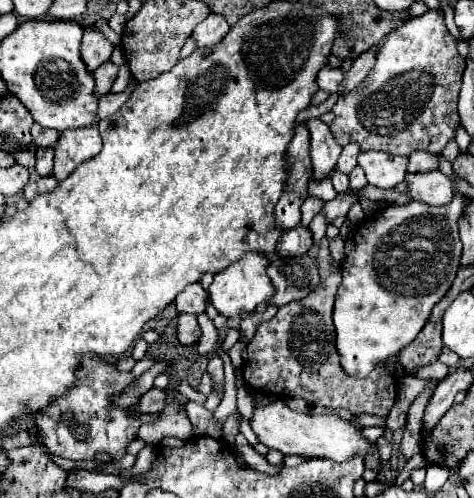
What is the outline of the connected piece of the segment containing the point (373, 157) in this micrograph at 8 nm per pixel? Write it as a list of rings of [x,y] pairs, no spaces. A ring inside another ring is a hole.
[[[362,152],[358,164],[366,172],[368,184],[378,188],[394,188],[406,176],[408,158],[390,156],[386,152]]]

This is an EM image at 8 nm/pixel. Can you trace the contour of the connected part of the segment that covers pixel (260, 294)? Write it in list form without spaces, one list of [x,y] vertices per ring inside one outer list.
[[[244,254],[240,260],[236,260],[234,264],[230,264],[226,270],[218,272],[214,276],[214,282],[210,286],[210,300],[214,304],[214,308],[232,318],[232,316],[240,316],[240,314],[246,314],[246,312],[252,312],[260,302],[268,302],[272,296],[274,296],[274,286],[272,286],[272,280],[268,278],[266,274],[266,268],[268,268],[270,260],[264,256],[264,254]]]

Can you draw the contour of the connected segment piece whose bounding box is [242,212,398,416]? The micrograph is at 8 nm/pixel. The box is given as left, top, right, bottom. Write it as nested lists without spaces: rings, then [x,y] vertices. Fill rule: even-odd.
[[[320,212],[308,226],[314,236],[314,246],[308,254],[318,260],[322,274],[318,290],[310,292],[302,302],[278,308],[278,314],[272,320],[258,326],[256,336],[248,344],[248,362],[242,368],[244,382],[256,392],[268,392],[276,398],[300,396],[308,400],[308,404],[310,400],[316,400],[316,406],[348,408],[352,414],[388,416],[398,390],[394,374],[390,374],[384,364],[378,364],[378,368],[374,368],[366,378],[354,378],[348,376],[340,366],[338,350],[334,346],[336,332],[332,324],[332,310],[342,276],[328,250],[328,224],[330,222]]]

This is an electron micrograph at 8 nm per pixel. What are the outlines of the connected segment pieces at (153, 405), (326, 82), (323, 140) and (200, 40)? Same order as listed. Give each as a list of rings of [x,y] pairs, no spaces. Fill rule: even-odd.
[[[148,390],[142,398],[140,398],[140,404],[138,404],[138,410],[144,412],[144,414],[152,414],[152,412],[160,412],[166,404],[166,390]]]
[[[324,66],[318,74],[318,86],[326,92],[340,92],[340,82],[344,78],[344,72],[342,68],[330,68],[330,66]]]
[[[312,118],[308,120],[308,128],[312,134],[312,148],[310,148],[310,156],[312,156],[312,166],[314,166],[314,180],[322,180],[326,176],[332,174],[336,160],[342,152],[342,146],[334,140],[330,128],[320,120],[320,118]]]
[[[210,14],[208,18],[204,18],[196,28],[192,38],[196,38],[198,48],[210,48],[214,44],[218,44],[230,30],[230,24],[226,22],[226,18],[222,18],[222,14]]]

